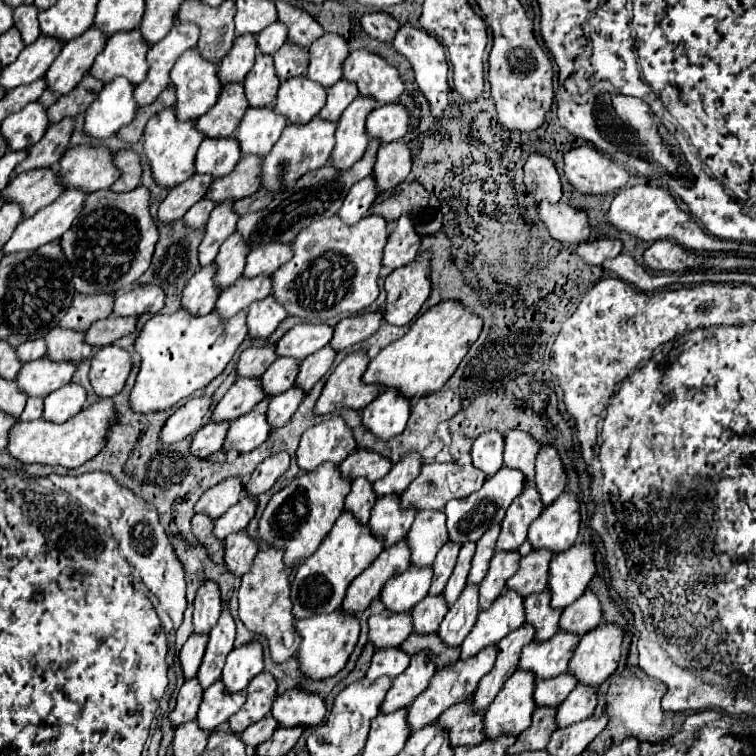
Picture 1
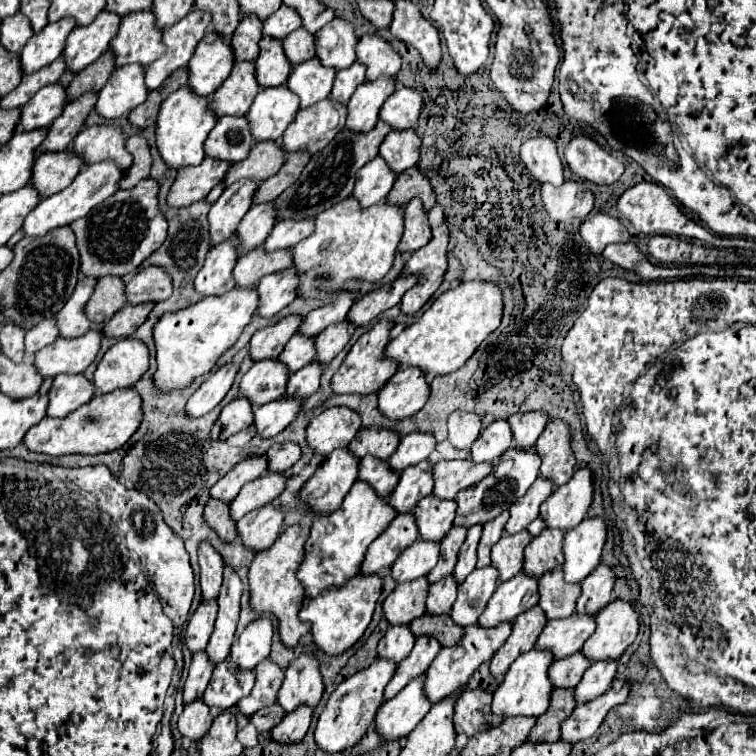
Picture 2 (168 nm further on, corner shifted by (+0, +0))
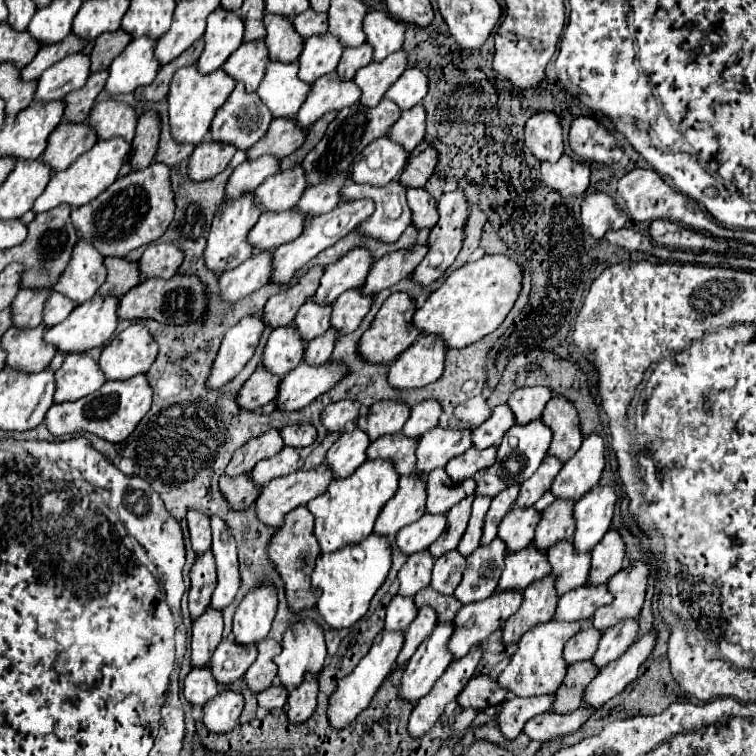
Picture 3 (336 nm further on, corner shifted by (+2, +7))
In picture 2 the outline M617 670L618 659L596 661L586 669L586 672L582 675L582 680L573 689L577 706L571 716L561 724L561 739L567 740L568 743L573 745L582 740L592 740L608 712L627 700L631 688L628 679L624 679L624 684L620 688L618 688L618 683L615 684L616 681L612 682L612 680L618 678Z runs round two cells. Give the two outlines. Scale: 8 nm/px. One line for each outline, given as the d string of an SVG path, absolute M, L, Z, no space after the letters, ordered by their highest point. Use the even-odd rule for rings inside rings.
M607 659L593 662L582 675L582 680L574 688L577 703L595 699L608 688L613 687L617 680L618 659Z
M624 679L620 688L616 683L604 695L582 704L577 703L571 716L561 724L561 739L573 745L582 740L592 740L608 712L627 700L630 688L628 679Z

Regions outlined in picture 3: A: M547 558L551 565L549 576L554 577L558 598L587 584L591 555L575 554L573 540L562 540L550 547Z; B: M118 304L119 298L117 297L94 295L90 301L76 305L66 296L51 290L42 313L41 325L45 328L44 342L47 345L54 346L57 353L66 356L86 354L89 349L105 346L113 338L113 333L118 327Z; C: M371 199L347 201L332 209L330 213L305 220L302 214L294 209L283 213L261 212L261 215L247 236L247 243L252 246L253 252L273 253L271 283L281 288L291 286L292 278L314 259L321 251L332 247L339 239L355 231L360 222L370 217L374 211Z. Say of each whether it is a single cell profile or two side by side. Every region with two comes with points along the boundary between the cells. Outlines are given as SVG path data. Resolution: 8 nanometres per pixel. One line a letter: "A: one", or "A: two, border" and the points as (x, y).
A: one
B: two, border (77, 306), (64, 320), (45, 330)
C: two, border (306, 221), (302, 232), (295, 239), (280, 244), (272, 252)

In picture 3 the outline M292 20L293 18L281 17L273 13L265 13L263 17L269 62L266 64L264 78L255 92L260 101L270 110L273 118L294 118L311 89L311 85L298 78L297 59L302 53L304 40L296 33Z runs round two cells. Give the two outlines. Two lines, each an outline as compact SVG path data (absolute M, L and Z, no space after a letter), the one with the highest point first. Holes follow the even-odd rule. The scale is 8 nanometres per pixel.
M265 13L263 25L266 30L265 45L269 61L294 63L302 53L304 40L296 33L293 18Z
M298 62L266 64L264 78L255 92L273 118L294 118L310 92L311 85L300 81L298 72Z

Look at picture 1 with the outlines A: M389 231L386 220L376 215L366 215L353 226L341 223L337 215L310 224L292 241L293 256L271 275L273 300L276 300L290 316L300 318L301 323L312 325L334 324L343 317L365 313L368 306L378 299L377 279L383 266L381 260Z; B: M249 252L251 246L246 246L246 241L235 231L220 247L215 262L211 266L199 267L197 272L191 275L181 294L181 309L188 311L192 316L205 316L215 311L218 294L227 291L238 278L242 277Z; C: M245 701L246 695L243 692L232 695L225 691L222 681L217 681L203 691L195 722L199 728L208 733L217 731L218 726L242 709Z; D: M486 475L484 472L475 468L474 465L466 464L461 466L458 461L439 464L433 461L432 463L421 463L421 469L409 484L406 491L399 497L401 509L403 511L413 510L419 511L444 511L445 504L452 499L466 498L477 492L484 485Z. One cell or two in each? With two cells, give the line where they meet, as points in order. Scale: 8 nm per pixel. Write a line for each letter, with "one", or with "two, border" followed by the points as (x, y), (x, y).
A: one
B: two, border (214, 263), (212, 284), (218, 293)
C: one
D: one

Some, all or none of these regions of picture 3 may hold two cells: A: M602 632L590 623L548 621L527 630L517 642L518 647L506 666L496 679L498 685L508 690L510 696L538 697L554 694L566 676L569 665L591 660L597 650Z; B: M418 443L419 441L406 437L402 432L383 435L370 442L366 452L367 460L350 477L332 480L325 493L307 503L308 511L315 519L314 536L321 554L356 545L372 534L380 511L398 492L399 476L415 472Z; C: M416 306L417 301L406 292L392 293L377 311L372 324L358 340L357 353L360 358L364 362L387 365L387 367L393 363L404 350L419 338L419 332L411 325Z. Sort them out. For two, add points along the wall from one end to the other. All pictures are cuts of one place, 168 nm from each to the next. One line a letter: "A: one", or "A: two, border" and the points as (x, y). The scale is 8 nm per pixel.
A: two, border (584, 625), (564, 644), (562, 655), (563, 660), (568, 665)
B: two, border (366, 460), (387, 460), (399, 475)
C: one

